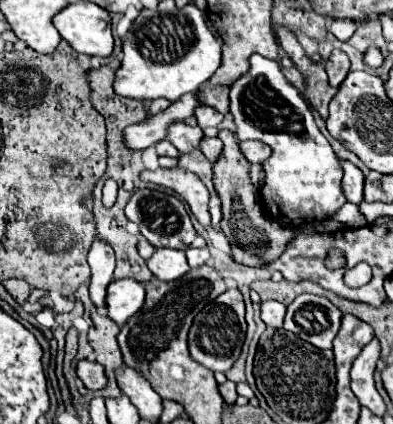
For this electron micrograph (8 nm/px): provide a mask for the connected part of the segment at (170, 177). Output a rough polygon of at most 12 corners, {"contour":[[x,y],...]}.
{"contour":[[181,168],[143,170],[141,180],[175,190],[203,228],[211,226],[209,190]]}

